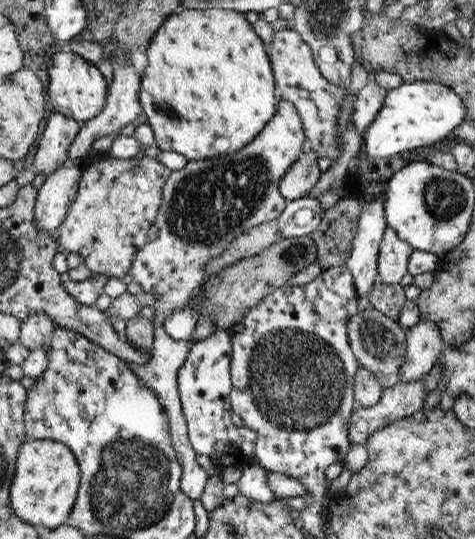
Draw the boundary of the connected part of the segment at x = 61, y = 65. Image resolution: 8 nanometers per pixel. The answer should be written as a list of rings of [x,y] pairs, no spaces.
[[[69,50],[59,52],[54,57],[54,65],[49,73],[50,99],[55,108],[54,112],[64,113],[83,124],[91,122],[105,112],[109,103],[108,79],[94,63],[82,55]]]

